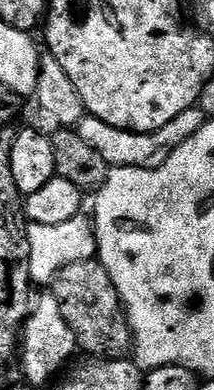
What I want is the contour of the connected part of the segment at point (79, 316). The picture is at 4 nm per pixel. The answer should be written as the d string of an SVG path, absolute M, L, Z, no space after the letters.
M90 259L61 269L61 273L55 278L53 290L54 306L65 325L69 325L75 335L80 352L96 359L125 359L132 354L131 325L127 321L123 304L119 302L117 289L102 263Z

